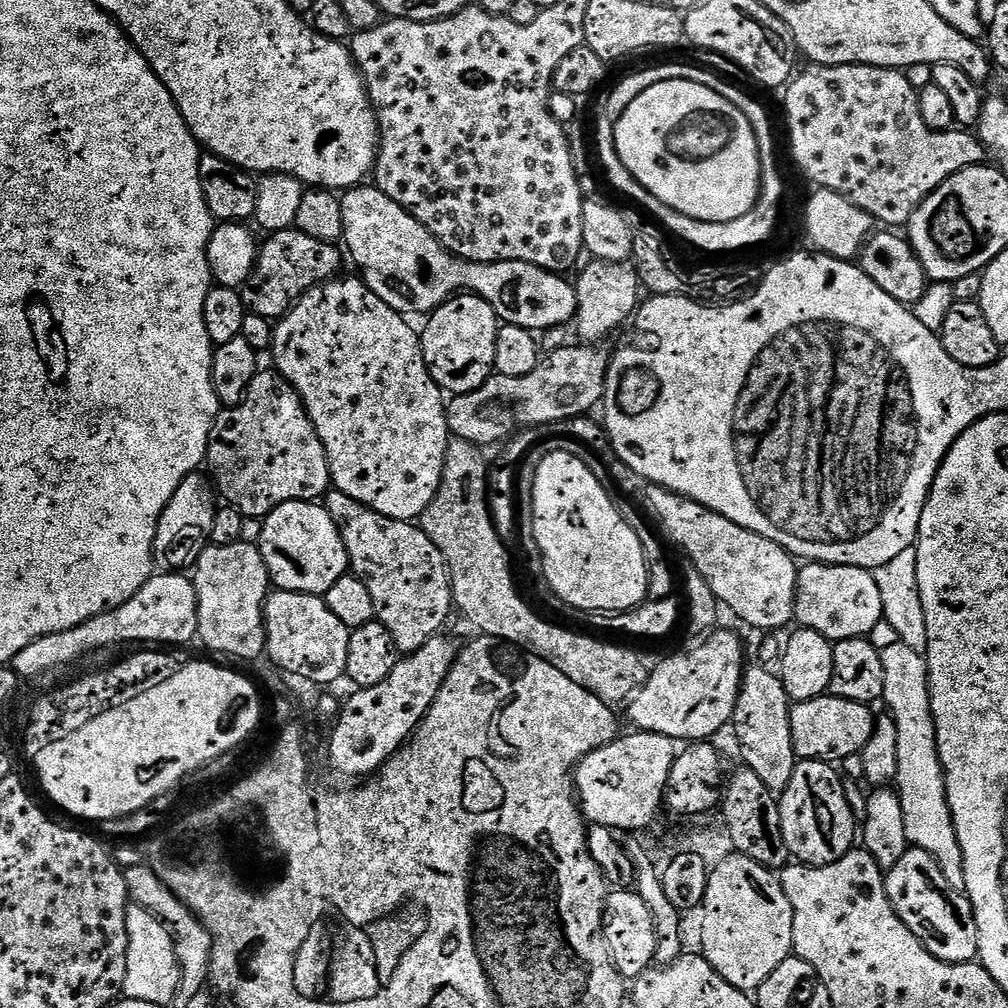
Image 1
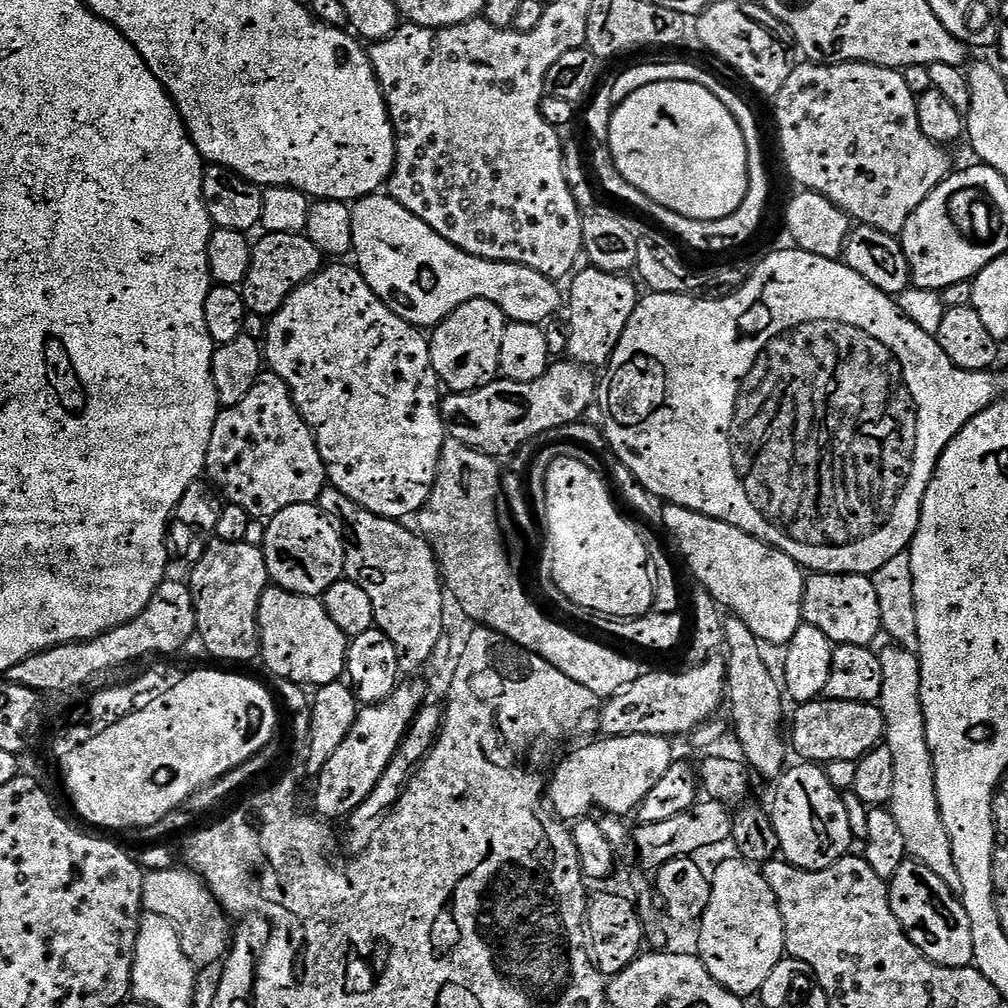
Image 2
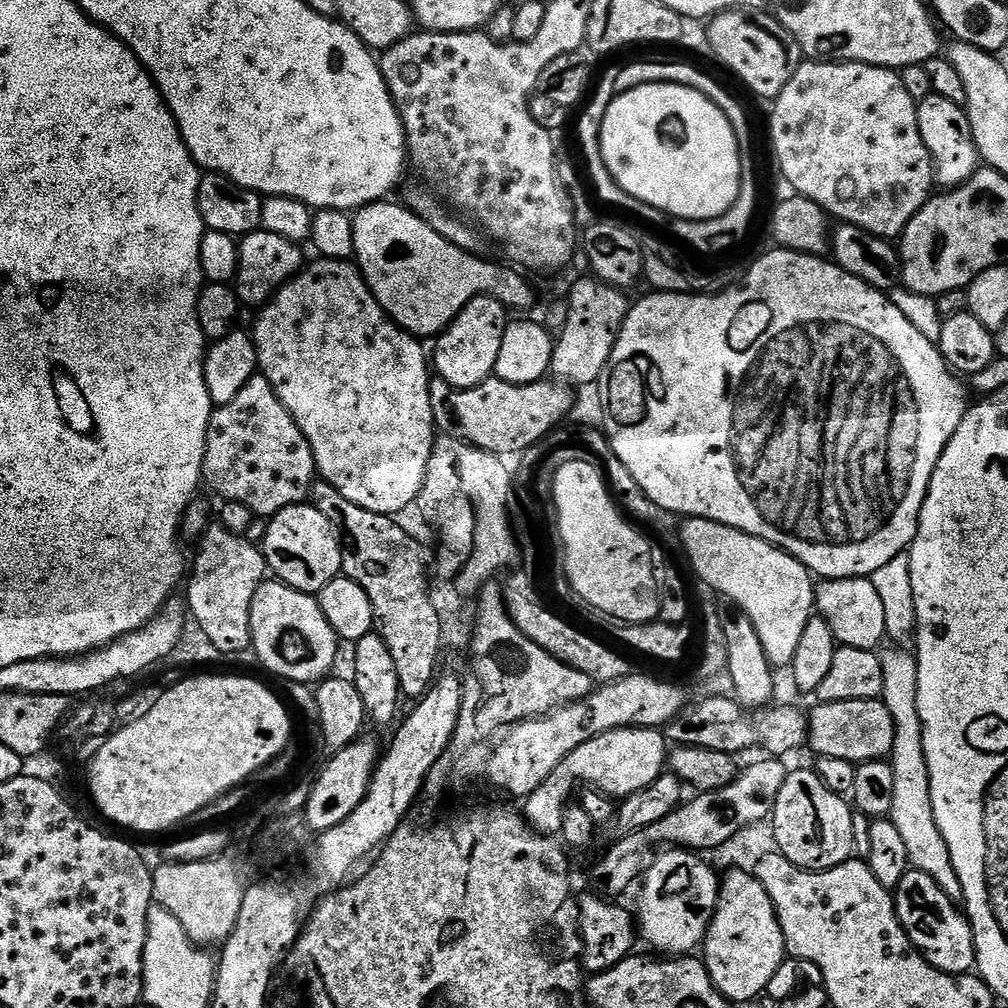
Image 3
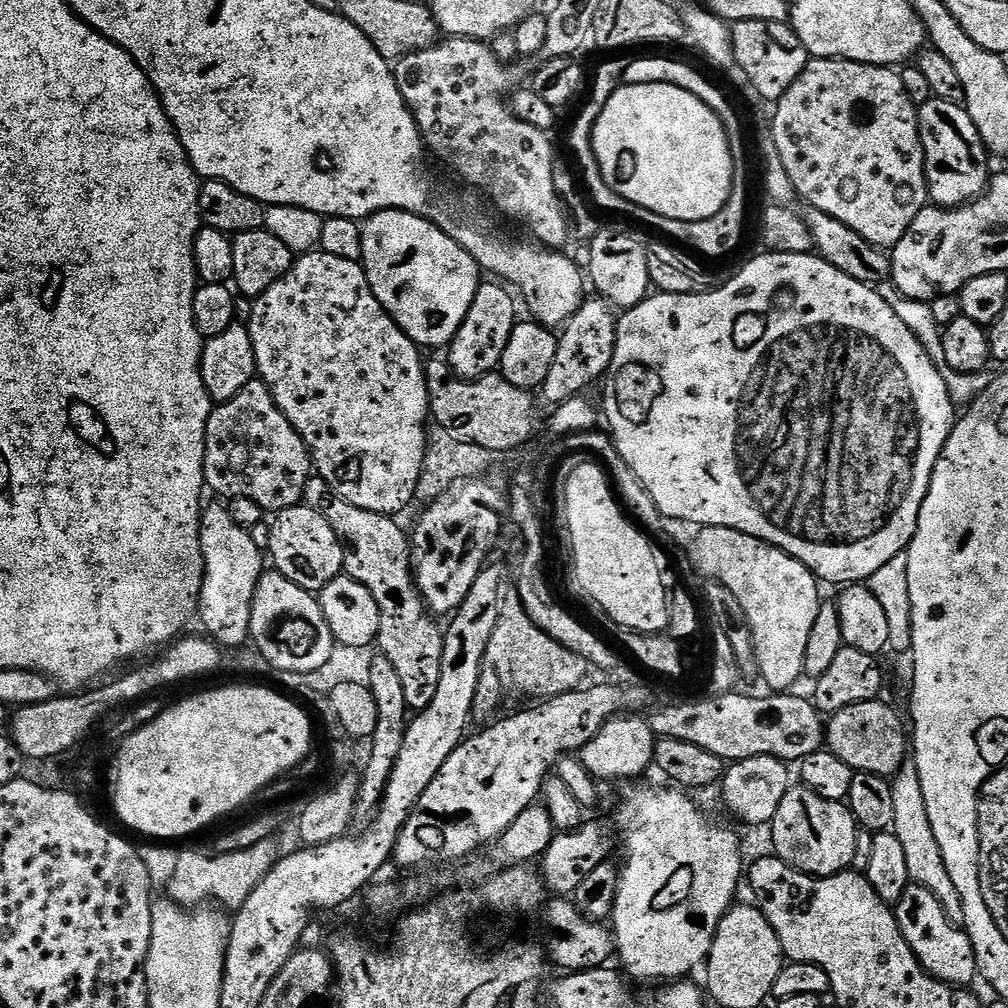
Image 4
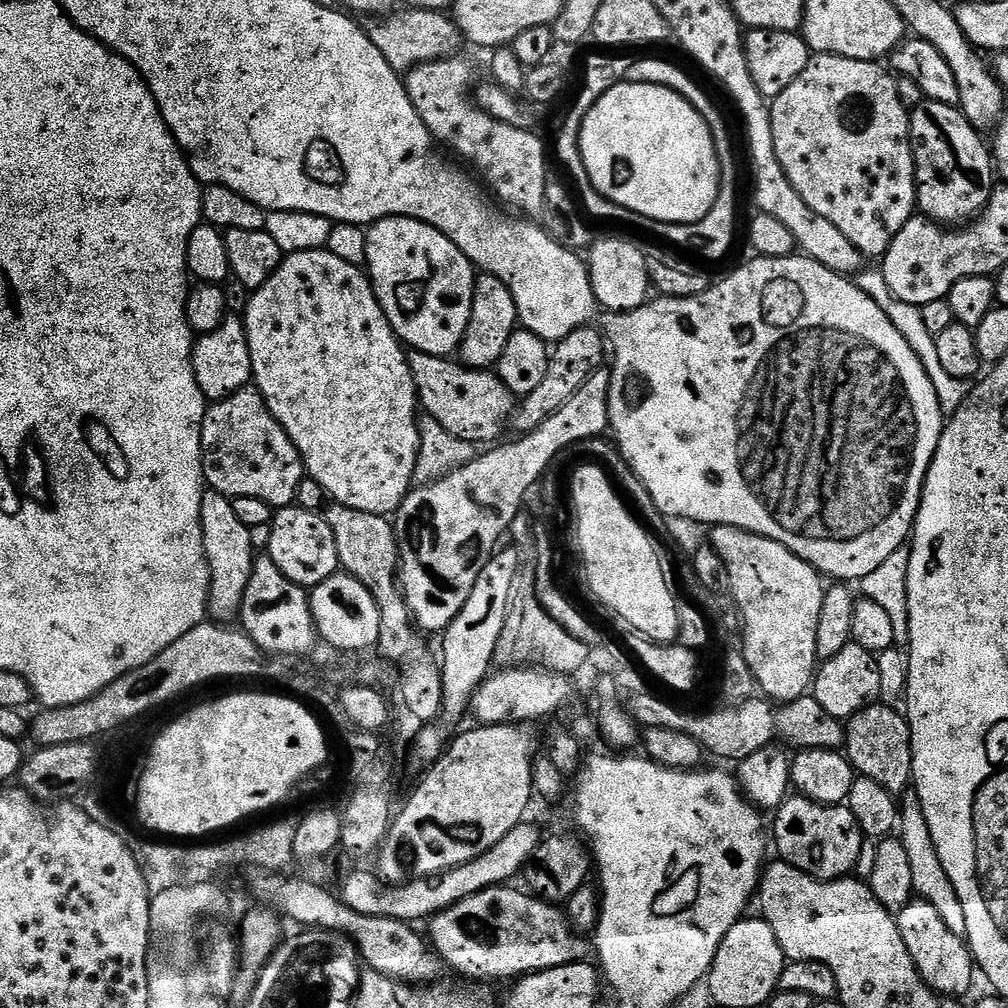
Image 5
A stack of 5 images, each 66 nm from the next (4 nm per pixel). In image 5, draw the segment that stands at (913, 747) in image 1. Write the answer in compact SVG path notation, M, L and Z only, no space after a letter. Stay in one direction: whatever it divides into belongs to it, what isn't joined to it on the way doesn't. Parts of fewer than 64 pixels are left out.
M908 794L903 797L898 808L898 838L902 846L906 846L906 854L910 857L910 871L914 877L913 893L919 899L930 902L942 922L954 934L966 937L966 910L962 910L962 902L958 898L958 890L954 890L954 882L942 870L942 858L938 858L938 850L934 850L934 838L930 838L930 826L926 826L926 814L922 814L920 799L915 794Z

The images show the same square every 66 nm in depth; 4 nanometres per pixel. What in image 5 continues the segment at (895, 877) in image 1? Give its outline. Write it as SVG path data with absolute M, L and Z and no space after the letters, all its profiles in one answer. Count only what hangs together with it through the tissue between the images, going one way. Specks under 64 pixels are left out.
M913 898L896 916L896 925L902 934L902 942L906 942L906 950L910 950L910 958L914 958L914 966L918 974L932 991L940 996L964 998L972 988L972 972L974 961L972 950L968 947L965 937L954 934L942 922L938 910L930 906L930 902Z

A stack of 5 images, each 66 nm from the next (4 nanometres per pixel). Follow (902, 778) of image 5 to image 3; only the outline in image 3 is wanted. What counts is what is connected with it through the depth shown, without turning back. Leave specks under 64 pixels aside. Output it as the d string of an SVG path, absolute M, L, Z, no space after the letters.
M883 699L851 700L850 702L817 703L816 709L807 713L807 747L816 751L817 757L842 758L857 766L867 760L891 757L894 746L894 718L886 710Z

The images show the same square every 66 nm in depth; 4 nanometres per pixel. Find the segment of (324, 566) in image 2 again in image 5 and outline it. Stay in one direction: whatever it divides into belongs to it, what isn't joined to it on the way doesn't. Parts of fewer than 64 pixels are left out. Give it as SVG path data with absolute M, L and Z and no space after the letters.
M289 506L279 509L272 517L272 533L266 555L276 563L278 570L290 578L290 582L305 590L316 588L326 578L337 575L340 568L334 534L319 511Z

